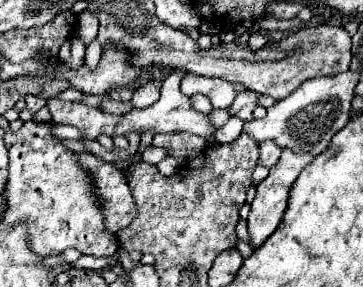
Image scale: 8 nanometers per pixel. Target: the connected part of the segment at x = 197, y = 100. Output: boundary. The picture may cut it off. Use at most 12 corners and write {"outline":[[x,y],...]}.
{"outline":[[195,94],[189,98],[191,106],[201,112],[209,114],[211,102],[203,94]]}

